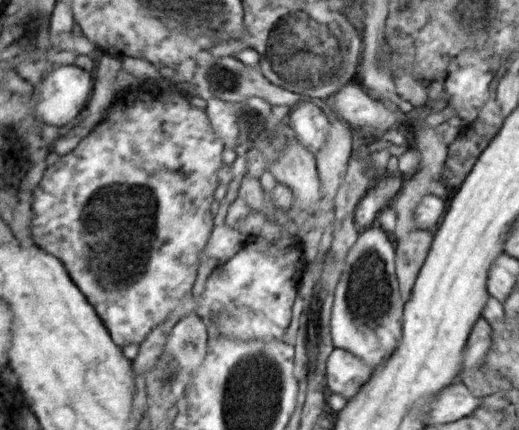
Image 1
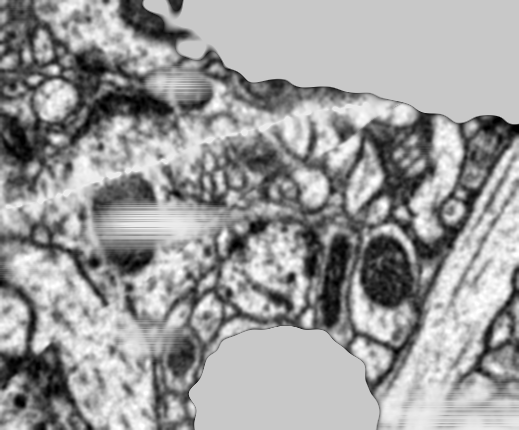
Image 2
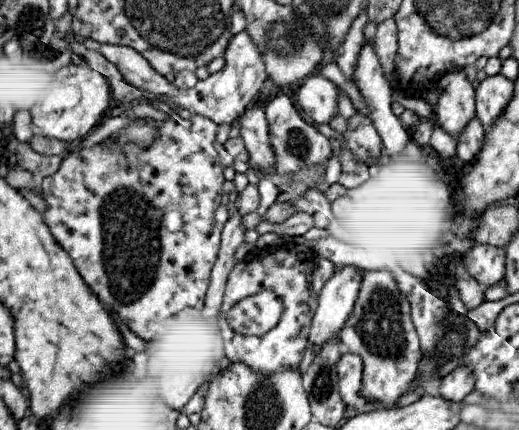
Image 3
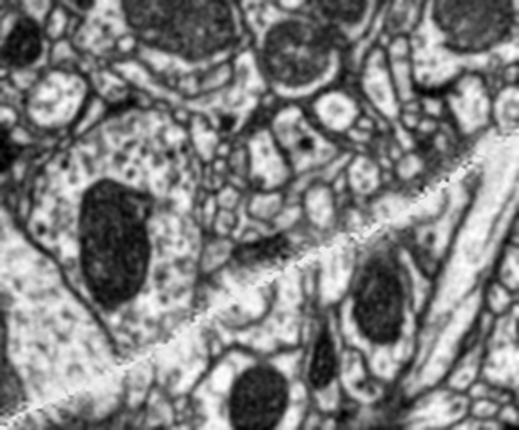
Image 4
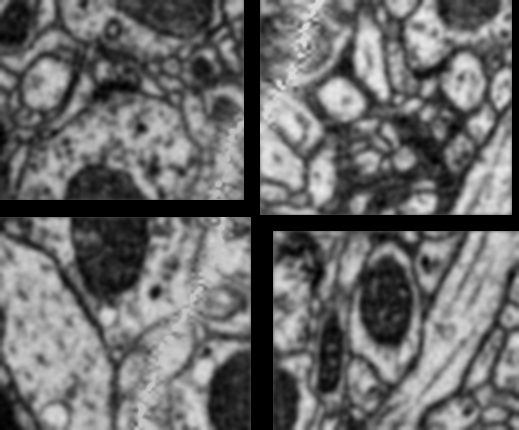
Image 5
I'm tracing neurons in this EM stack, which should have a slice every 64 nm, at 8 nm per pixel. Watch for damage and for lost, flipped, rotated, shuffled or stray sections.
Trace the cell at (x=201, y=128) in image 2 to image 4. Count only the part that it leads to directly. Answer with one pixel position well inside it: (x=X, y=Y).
(x=204, y=139)

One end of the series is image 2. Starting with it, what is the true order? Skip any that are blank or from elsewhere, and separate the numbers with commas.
2, 1, 5, 4, 3

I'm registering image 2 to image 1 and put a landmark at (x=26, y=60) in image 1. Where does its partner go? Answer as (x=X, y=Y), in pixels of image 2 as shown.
(x=11, y=73)

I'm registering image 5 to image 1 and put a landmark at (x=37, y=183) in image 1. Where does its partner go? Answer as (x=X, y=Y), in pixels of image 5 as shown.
(x=26, y=161)

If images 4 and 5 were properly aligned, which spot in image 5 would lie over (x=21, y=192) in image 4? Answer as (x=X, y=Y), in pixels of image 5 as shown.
(x=5, y=177)

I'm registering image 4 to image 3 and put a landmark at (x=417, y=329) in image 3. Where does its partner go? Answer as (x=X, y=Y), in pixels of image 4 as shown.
(x=415, y=320)

